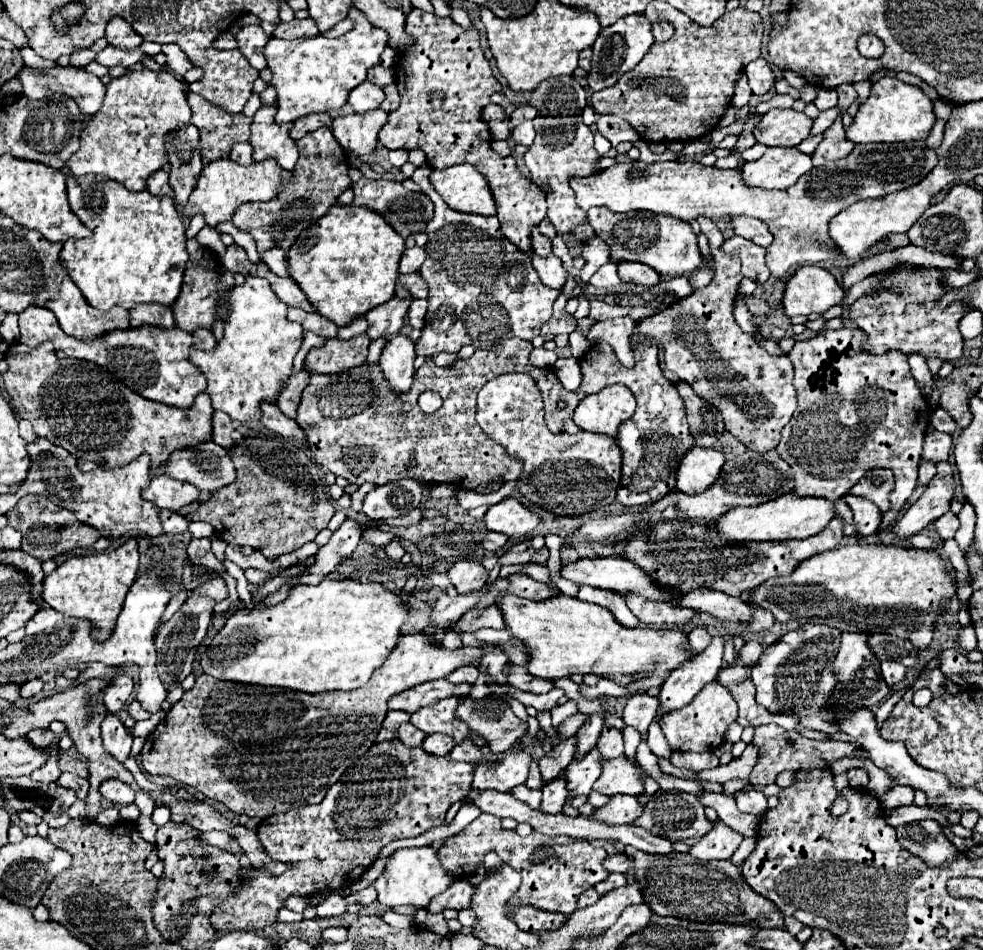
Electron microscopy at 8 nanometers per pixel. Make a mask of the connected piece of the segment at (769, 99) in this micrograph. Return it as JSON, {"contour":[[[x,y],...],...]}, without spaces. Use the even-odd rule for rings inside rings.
{"contour":[[[774,93],[774,95],[766,95],[764,101],[758,103],[756,111],[764,113],[764,111],[768,111],[772,107],[792,107],[792,103],[794,103],[792,95],[778,95],[778,93]]]}

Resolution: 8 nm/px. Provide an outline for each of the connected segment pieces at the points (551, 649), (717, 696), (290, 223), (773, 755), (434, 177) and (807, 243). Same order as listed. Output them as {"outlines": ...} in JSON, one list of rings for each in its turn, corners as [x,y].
{"outlines":[[[[504,595],[498,597],[496,603],[504,613],[512,637],[526,645],[530,655],[528,673],[542,679],[570,677],[572,673],[594,673],[600,677],[668,677],[676,667],[694,657],[684,631],[652,627],[630,629],[620,625],[606,607],[584,603],[574,597],[560,595],[546,601],[530,601],[516,595]]],[[[716,681],[708,683],[686,707],[680,711],[672,711],[660,719],[662,733],[666,735],[666,741],[670,749],[676,751],[692,751],[692,753],[710,753],[716,751],[716,747],[722,745],[724,733],[732,721],[738,717],[738,707],[732,695]]],[[[320,127],[296,143],[300,157],[294,167],[294,181],[288,183],[284,191],[276,195],[276,199],[266,203],[242,203],[232,215],[232,223],[256,239],[258,253],[264,253],[272,247],[288,251],[300,233],[312,227],[324,213],[328,213],[328,209],[336,205],[342,191],[352,185],[348,177],[348,157],[328,127]]],[[[760,725],[756,727],[754,733],[754,741],[752,745],[760,751],[758,761],[752,769],[752,775],[748,779],[748,783],[752,785],[770,785],[776,781],[776,777],[782,771],[812,771],[812,769],[828,769],[834,761],[842,759],[842,757],[856,757],[860,761],[868,759],[868,751],[856,747],[854,743],[846,743],[846,741],[814,741],[814,739],[806,739],[804,735],[800,735],[798,731],[786,731],[778,725]]],[[[470,163],[452,165],[444,171],[432,171],[430,181],[452,209],[478,215],[496,215],[490,185],[476,167],[470,167]]],[[[922,141],[912,143],[872,143],[856,145],[854,151],[824,167],[812,167],[796,185],[784,191],[768,191],[762,187],[748,187],[738,169],[706,167],[698,161],[666,161],[642,163],[628,161],[604,169],[596,177],[572,179],[578,205],[588,211],[590,207],[608,207],[610,211],[644,209],[664,213],[680,221],[692,223],[700,217],[720,221],[738,215],[748,215],[764,221],[774,233],[774,243],[766,249],[766,265],[770,273],[780,279],[792,265],[808,265],[810,261],[826,261],[832,257],[828,245],[820,237],[828,237],[828,219],[860,199],[882,197],[920,183],[938,163],[938,157]]]]}

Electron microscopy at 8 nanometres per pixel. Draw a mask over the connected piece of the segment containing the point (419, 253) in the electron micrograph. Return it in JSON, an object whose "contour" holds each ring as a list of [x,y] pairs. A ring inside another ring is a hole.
{"contour":[[[422,247],[406,249],[400,259],[400,273],[416,273],[420,269],[420,265],[424,263],[424,259],[426,259],[426,253]]]}

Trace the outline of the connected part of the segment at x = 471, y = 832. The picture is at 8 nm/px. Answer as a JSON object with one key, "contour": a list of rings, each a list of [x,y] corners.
{"contour":[[[482,813],[480,819],[474,819],[466,829],[458,835],[446,837],[444,845],[438,849],[438,859],[442,869],[454,877],[470,879],[476,871],[476,865],[484,861],[488,851],[496,851],[506,865],[516,869],[522,875],[522,885],[514,893],[506,906],[506,916],[511,919],[512,911],[523,905],[534,905],[544,911],[560,911],[572,913],[576,909],[576,901],[582,891],[594,887],[598,881],[608,877],[602,861],[608,857],[604,849],[592,847],[592,843],[584,839],[568,839],[568,837],[552,837],[548,843],[540,833],[532,833],[528,837],[520,837],[514,829],[504,829],[500,825],[500,817]]]}

